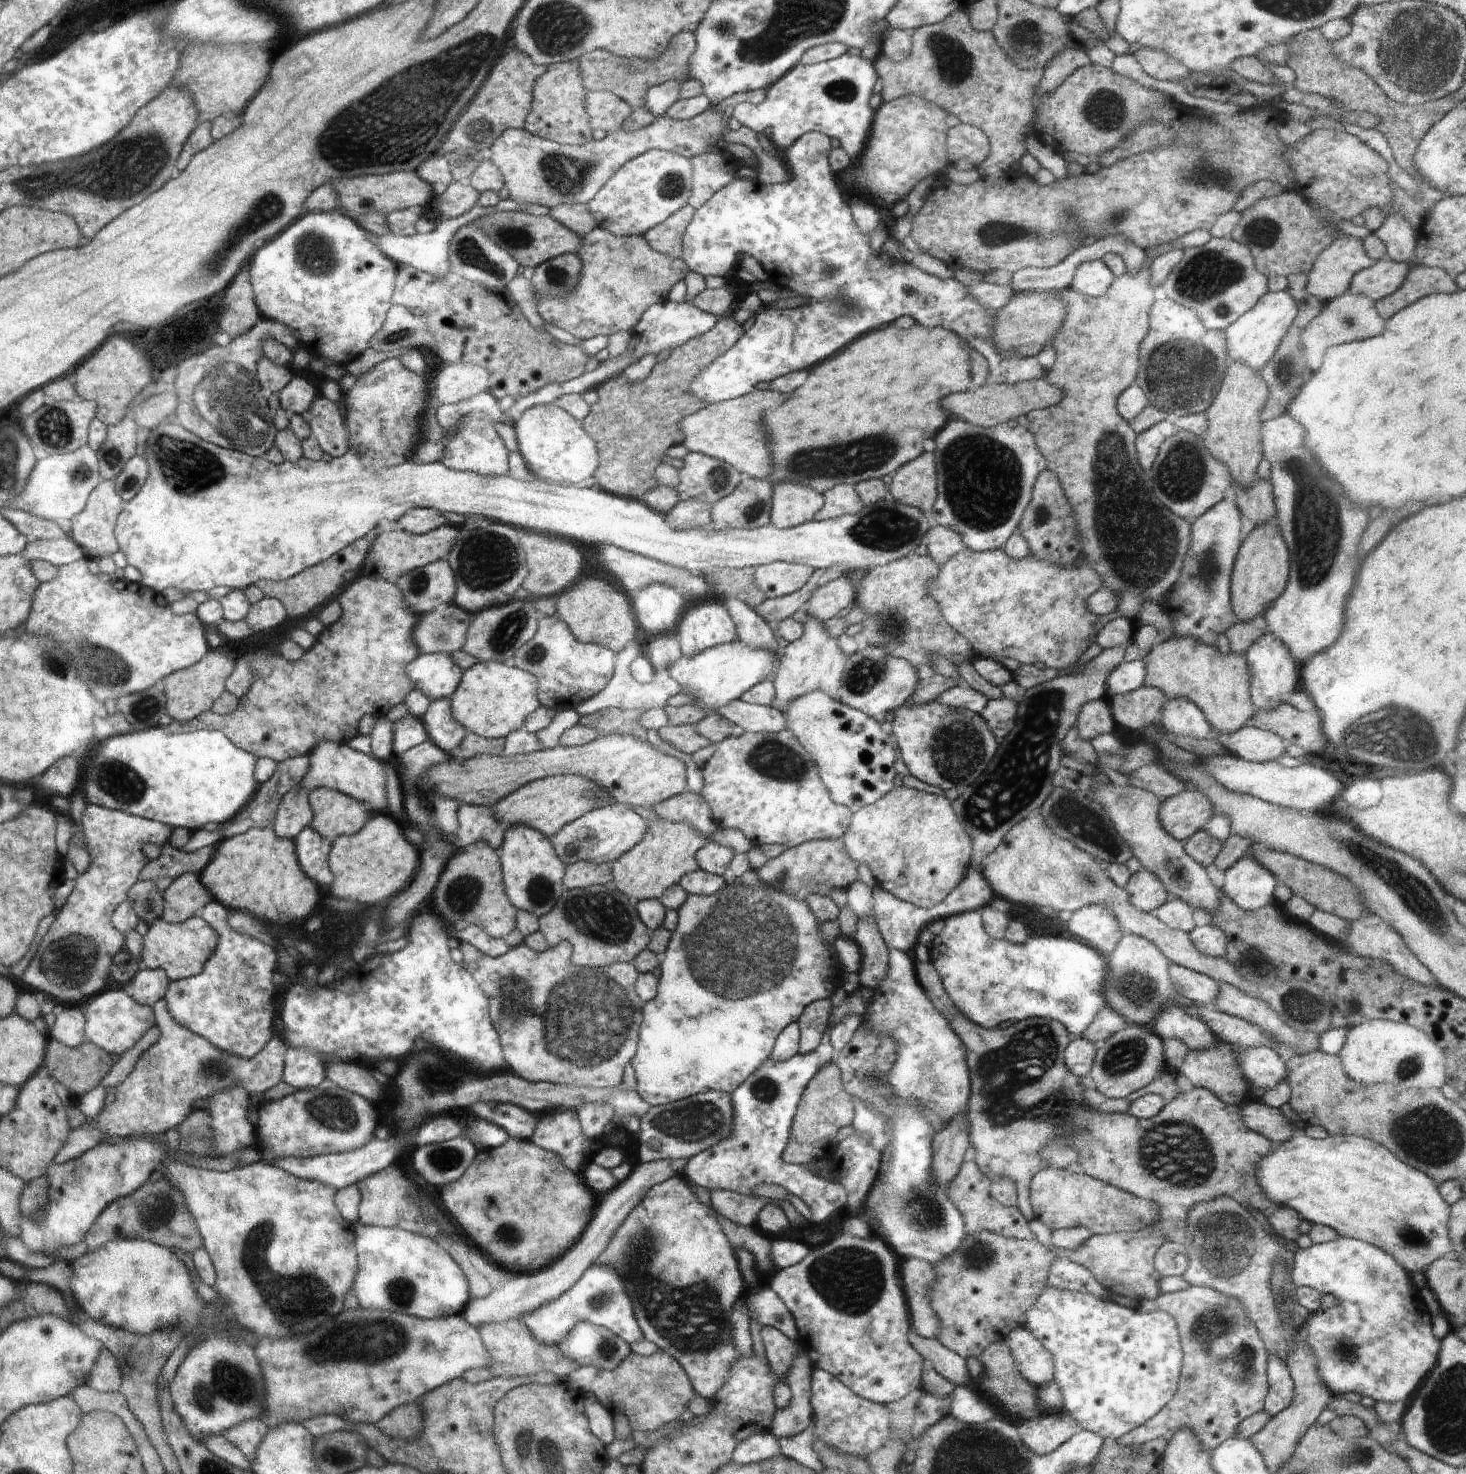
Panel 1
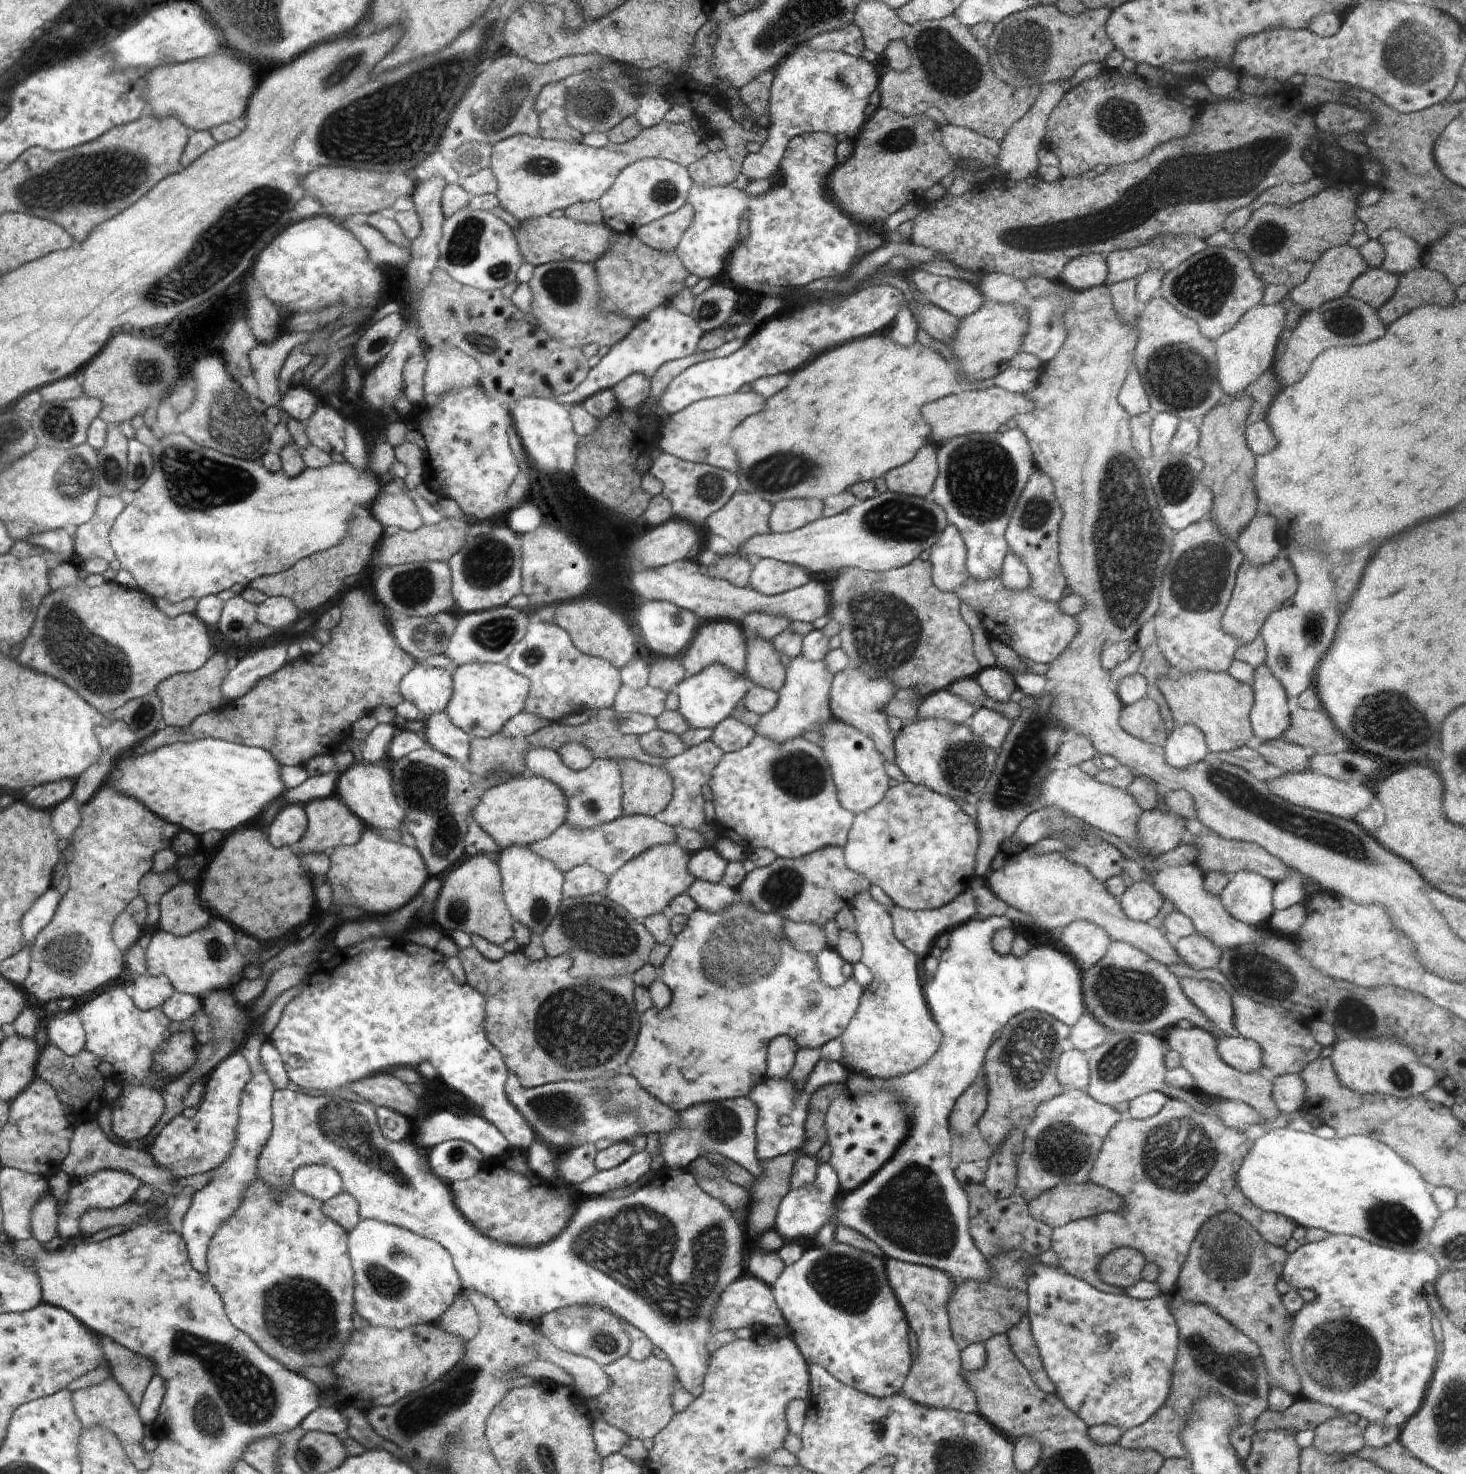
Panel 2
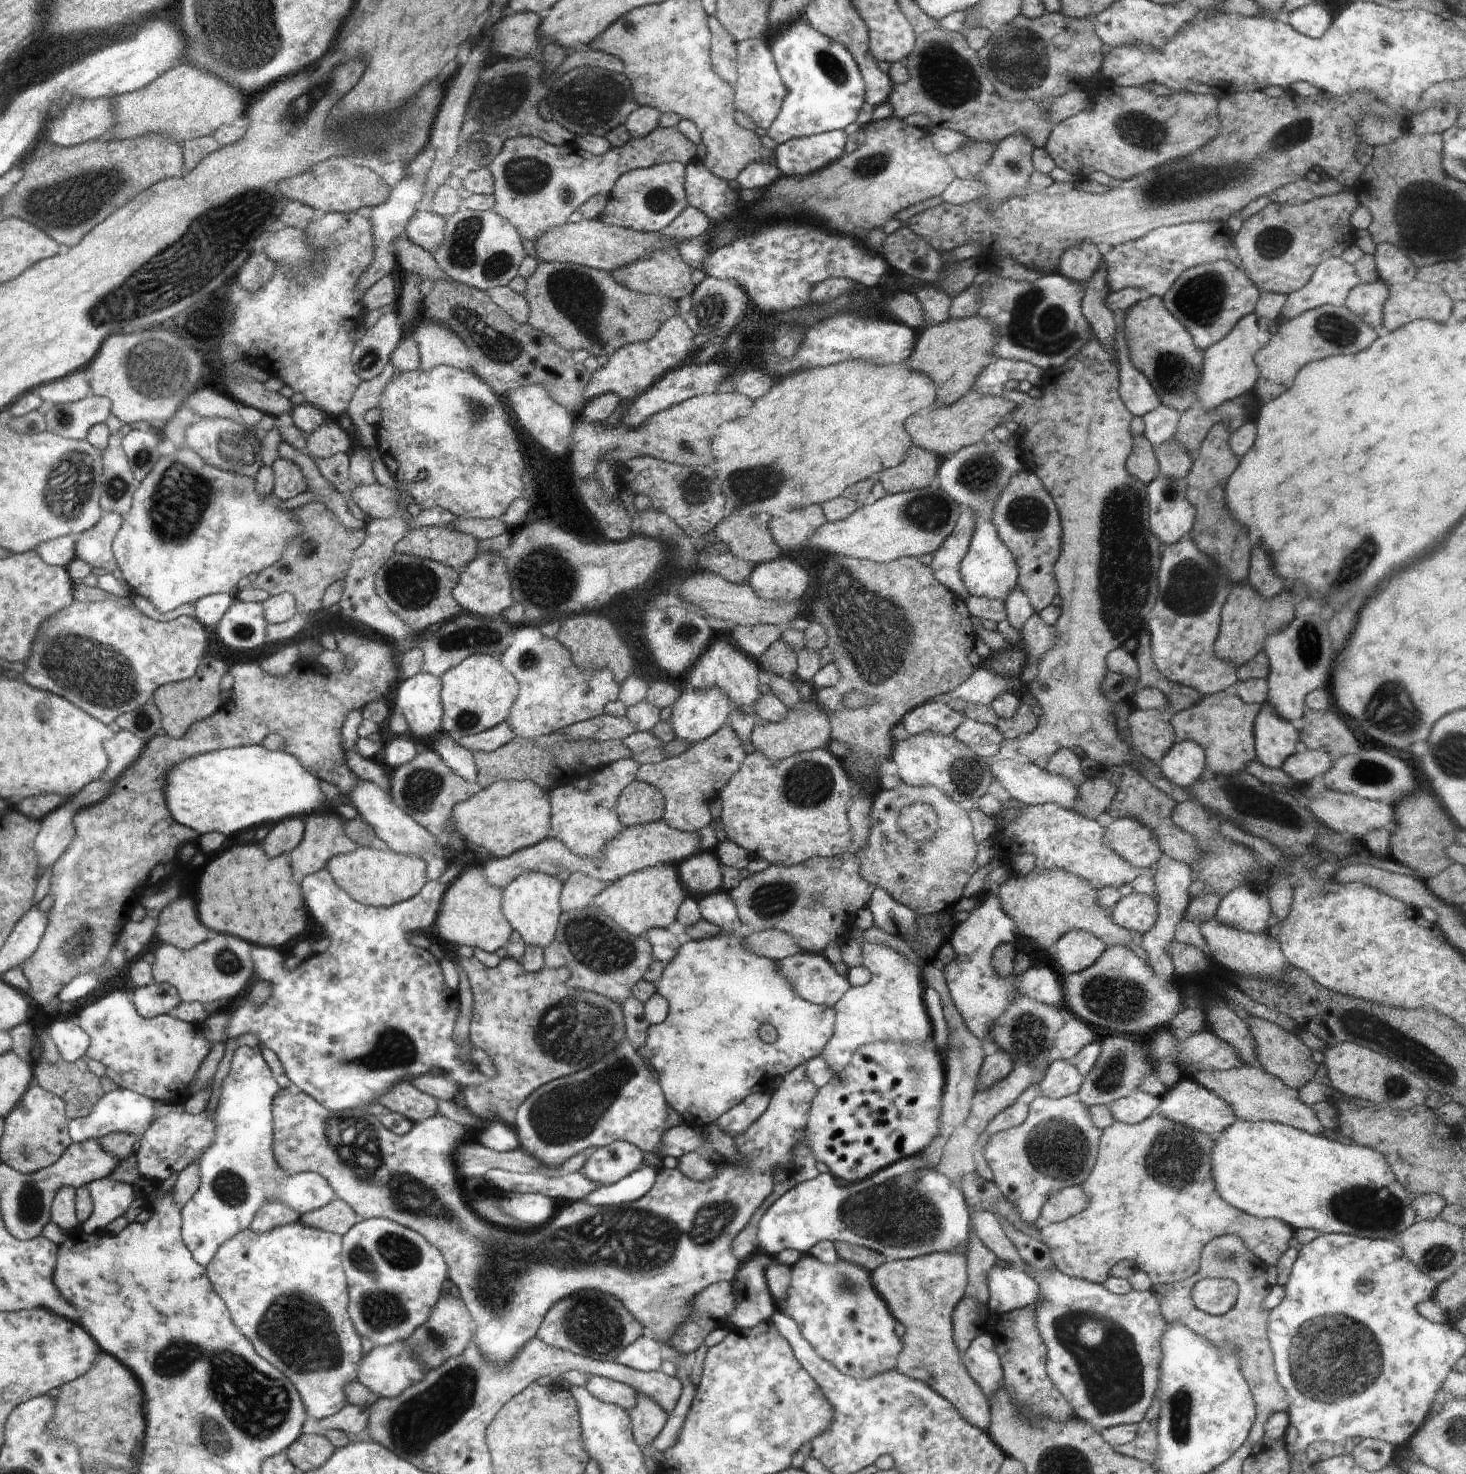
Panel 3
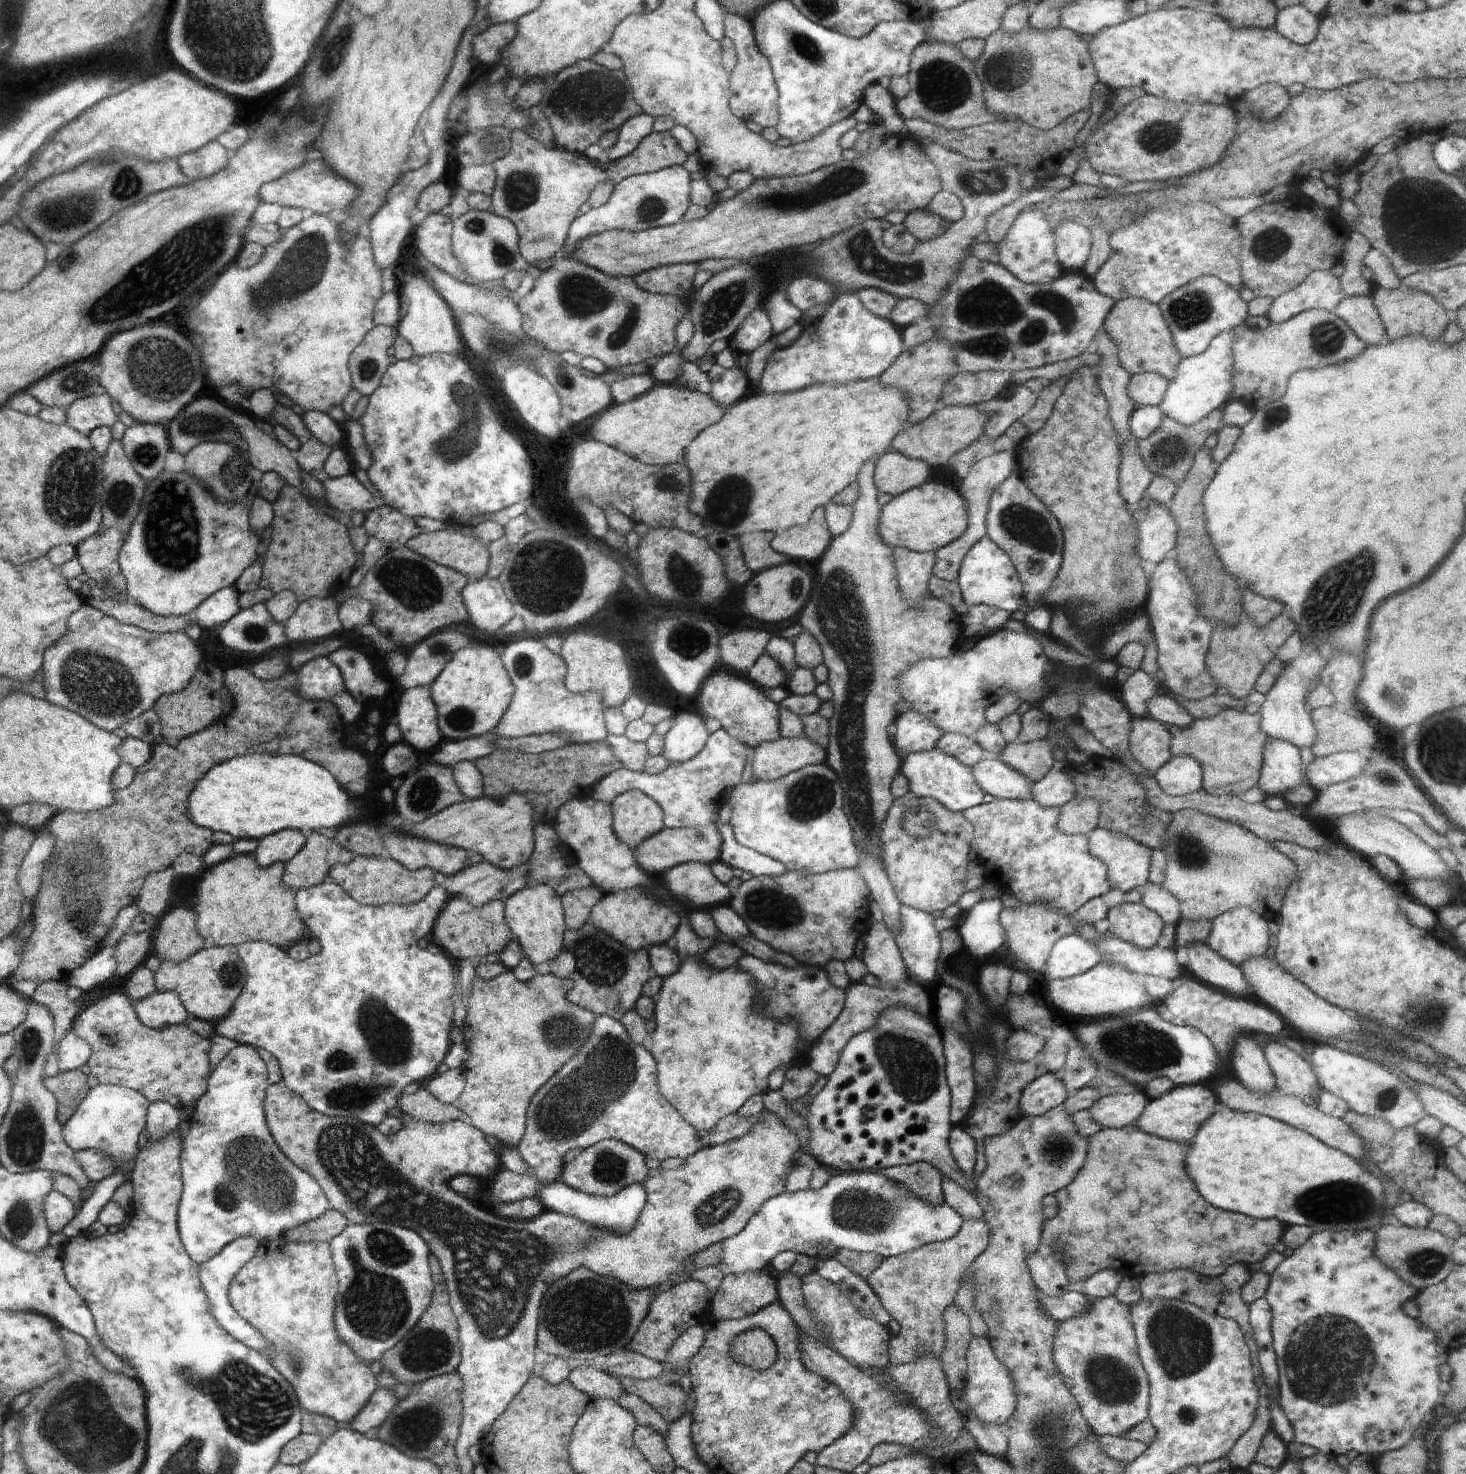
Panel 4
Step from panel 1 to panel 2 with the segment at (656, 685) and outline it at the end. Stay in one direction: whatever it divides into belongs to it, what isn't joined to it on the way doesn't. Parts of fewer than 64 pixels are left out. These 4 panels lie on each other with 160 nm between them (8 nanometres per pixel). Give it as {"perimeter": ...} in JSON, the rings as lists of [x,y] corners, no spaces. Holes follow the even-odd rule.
{"perimeter":[[[647,684],[638,690],[622,685],[618,689],[613,709],[618,713],[642,713],[656,718],[664,711],[667,692]]]}

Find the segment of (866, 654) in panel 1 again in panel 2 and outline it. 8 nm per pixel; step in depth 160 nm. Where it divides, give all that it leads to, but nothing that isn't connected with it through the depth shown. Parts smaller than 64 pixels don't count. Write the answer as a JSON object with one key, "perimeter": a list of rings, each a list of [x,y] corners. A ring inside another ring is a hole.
{"perimeter":[[[847,666],[834,675],[829,704],[834,717],[844,719],[868,733],[885,760],[891,764],[896,763],[895,734],[889,727],[889,717],[884,713],[884,706],[894,698],[897,690],[897,686],[888,677],[871,677],[867,670]]]}

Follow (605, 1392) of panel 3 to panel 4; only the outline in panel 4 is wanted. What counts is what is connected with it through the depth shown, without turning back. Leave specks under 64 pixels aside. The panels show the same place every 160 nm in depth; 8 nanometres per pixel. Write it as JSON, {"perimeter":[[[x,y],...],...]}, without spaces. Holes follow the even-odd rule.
{"perimeter":[[[626,1391],[617,1398],[616,1402],[632,1413],[637,1425],[651,1427],[665,1438],[669,1423],[650,1403],[641,1399],[638,1395]]]}

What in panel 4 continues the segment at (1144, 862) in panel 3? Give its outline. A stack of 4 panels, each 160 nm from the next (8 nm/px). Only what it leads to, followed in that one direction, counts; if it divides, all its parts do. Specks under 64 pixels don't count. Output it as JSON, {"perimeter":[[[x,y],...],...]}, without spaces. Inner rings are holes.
{"perimeter":[[[1098,826],[1088,834],[1090,852],[1102,862],[1106,863],[1107,875],[1111,882],[1111,889],[1120,889],[1123,893],[1144,886],[1149,880],[1151,869],[1151,849],[1133,838]]]}

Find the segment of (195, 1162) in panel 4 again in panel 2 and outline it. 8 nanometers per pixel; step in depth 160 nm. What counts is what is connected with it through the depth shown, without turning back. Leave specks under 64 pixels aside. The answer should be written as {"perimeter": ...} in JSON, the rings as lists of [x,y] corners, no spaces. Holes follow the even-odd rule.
{"perimeter":[[[248,1034],[247,1040],[234,1051],[248,1061],[251,1070],[250,1082],[246,1084],[241,1094],[235,1146],[232,1154],[215,1169],[220,1174],[214,1177],[205,1188],[192,1192],[191,1205],[185,1212],[181,1224],[180,1233],[188,1247],[190,1262],[202,1274],[209,1272],[208,1250],[214,1234],[220,1230],[222,1222],[232,1217],[233,1212],[237,1211],[245,1190],[258,1177],[257,1158],[271,1133],[271,1100],[276,1087],[262,1068],[260,1061],[262,1045],[256,1034]],[[323,1164],[300,1166],[294,1171],[291,1181],[296,1190],[322,1202],[345,1191],[341,1174],[334,1167]]]}

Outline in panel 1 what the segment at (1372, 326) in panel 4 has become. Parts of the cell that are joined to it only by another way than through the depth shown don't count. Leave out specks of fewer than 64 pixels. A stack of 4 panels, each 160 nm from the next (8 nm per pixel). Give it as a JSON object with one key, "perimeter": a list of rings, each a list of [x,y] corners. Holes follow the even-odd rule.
{"perimeter":[[[1380,260],[1373,266],[1360,270],[1351,281],[1349,292],[1370,298],[1376,302],[1396,292],[1413,264]]]}

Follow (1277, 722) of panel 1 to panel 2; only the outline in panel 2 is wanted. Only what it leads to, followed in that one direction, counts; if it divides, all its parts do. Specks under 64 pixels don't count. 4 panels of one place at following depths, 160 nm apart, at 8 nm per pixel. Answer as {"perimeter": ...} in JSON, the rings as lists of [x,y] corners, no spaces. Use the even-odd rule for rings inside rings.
{"perimeter":[[[1300,708],[1292,710],[1289,725],[1281,738],[1300,746],[1310,746],[1316,753],[1322,754],[1338,754],[1353,748],[1347,738],[1338,734],[1323,708],[1315,711]]]}

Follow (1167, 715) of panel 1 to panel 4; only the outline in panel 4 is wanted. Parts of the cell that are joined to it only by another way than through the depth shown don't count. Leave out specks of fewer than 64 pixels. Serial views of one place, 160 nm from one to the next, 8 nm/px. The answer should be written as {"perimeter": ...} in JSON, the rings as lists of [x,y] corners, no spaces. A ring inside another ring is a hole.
{"perimeter":[[[1173,756],[1154,774],[1159,787],[1172,796],[1184,796],[1202,787],[1201,764],[1189,756]]]}

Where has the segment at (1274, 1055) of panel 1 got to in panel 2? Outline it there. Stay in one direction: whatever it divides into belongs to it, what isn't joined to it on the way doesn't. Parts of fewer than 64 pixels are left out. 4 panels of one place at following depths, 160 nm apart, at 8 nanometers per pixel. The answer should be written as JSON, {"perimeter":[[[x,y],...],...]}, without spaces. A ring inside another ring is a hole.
{"perimeter":[[[1238,1034],[1217,1038],[1217,1050],[1220,1051],[1223,1061],[1243,1073],[1266,1071],[1263,1050],[1252,1039],[1244,1038]]]}

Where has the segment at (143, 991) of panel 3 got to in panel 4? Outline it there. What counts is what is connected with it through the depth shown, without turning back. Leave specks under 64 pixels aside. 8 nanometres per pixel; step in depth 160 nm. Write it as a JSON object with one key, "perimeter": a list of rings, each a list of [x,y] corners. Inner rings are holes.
{"perimeter":[[[154,991],[150,996],[136,1001],[134,1006],[140,1019],[154,1029],[184,1023],[190,1014],[176,991]]]}

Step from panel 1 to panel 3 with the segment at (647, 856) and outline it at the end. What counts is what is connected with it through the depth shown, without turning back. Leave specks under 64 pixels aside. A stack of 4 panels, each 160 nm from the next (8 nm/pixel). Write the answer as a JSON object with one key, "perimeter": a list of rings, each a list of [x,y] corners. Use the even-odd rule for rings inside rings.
{"perimeter":[[[666,863],[634,871],[609,883],[608,888],[595,896],[591,904],[600,906],[600,910],[606,910],[610,916],[614,914],[612,918],[626,932],[640,936],[652,927],[668,928],[676,920],[677,910],[687,896],[688,891],[682,883],[678,866]]]}

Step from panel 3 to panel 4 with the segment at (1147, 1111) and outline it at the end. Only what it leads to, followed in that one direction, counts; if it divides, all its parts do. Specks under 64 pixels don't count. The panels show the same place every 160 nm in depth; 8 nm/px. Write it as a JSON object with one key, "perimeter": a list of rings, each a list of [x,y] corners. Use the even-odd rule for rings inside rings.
{"perimeter":[[[1144,1092],[1109,1094],[1100,1097],[1089,1110],[1102,1128],[1119,1129],[1134,1126],[1149,1101]]]}

